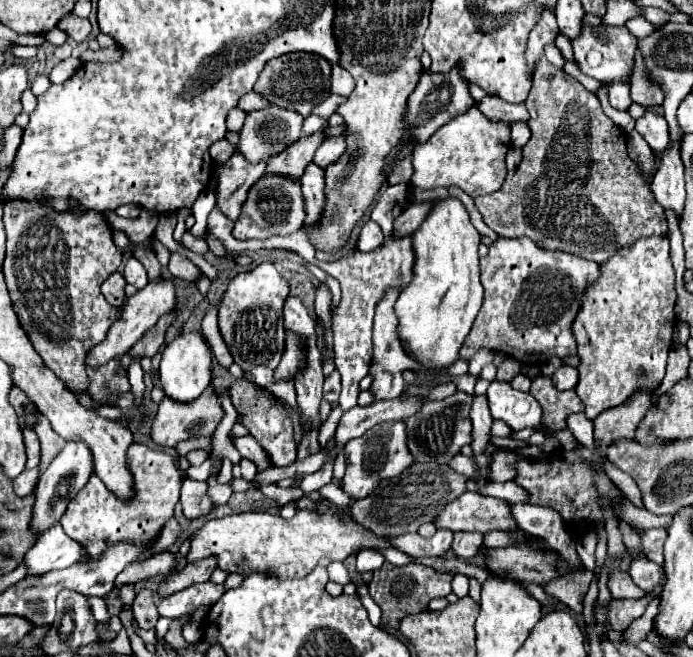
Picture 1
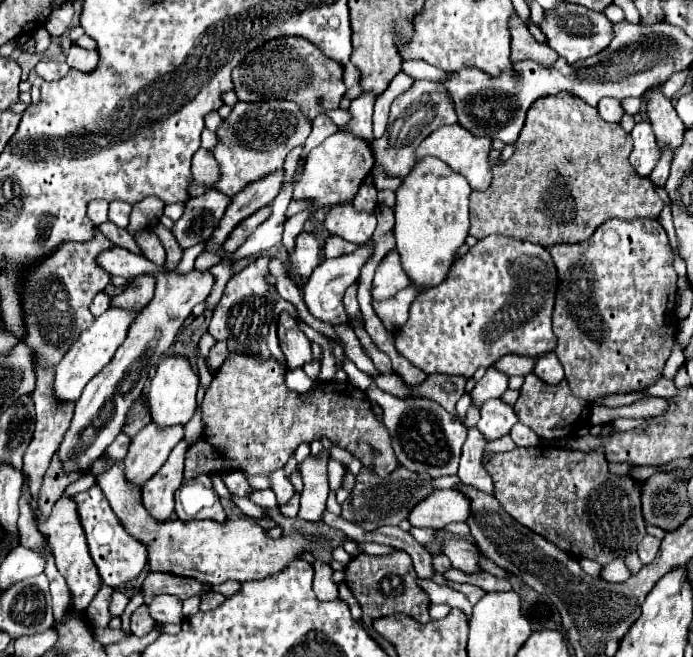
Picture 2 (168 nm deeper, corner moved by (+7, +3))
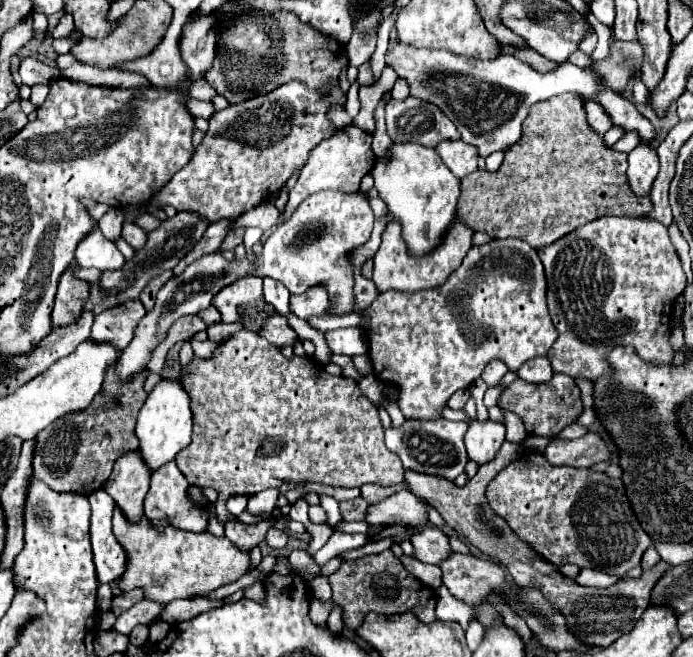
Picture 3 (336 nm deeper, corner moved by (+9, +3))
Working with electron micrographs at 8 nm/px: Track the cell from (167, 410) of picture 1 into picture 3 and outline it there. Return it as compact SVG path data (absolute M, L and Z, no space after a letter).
M137 452L125 454L125 458L119 458L113 466L105 492L115 500L129 522L141 522L143 518L143 500L149 490L149 480L151 472Z

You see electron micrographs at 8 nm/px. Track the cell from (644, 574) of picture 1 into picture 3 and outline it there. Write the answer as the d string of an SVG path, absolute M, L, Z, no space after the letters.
M581 570L575 582L581 586L591 586L591 588L607 588L615 584L617 578L613 578L611 574L605 574L603 570Z

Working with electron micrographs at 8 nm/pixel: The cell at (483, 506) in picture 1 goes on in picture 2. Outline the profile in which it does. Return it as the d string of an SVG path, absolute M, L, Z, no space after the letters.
M437 490L427 496L415 510L409 514L409 522L413 526L427 528L445 528L453 522L467 522L471 516L471 500L459 490Z

